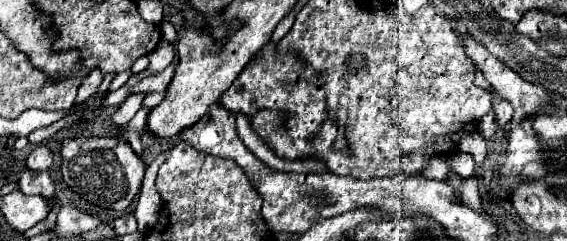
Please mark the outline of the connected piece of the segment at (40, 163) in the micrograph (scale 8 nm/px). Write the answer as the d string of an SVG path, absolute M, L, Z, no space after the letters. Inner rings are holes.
M36 147L32 153L30 153L30 157L26 159L26 167L30 169L30 171L44 171L44 169L48 169L52 165L52 153L50 153L50 149L48 147Z

